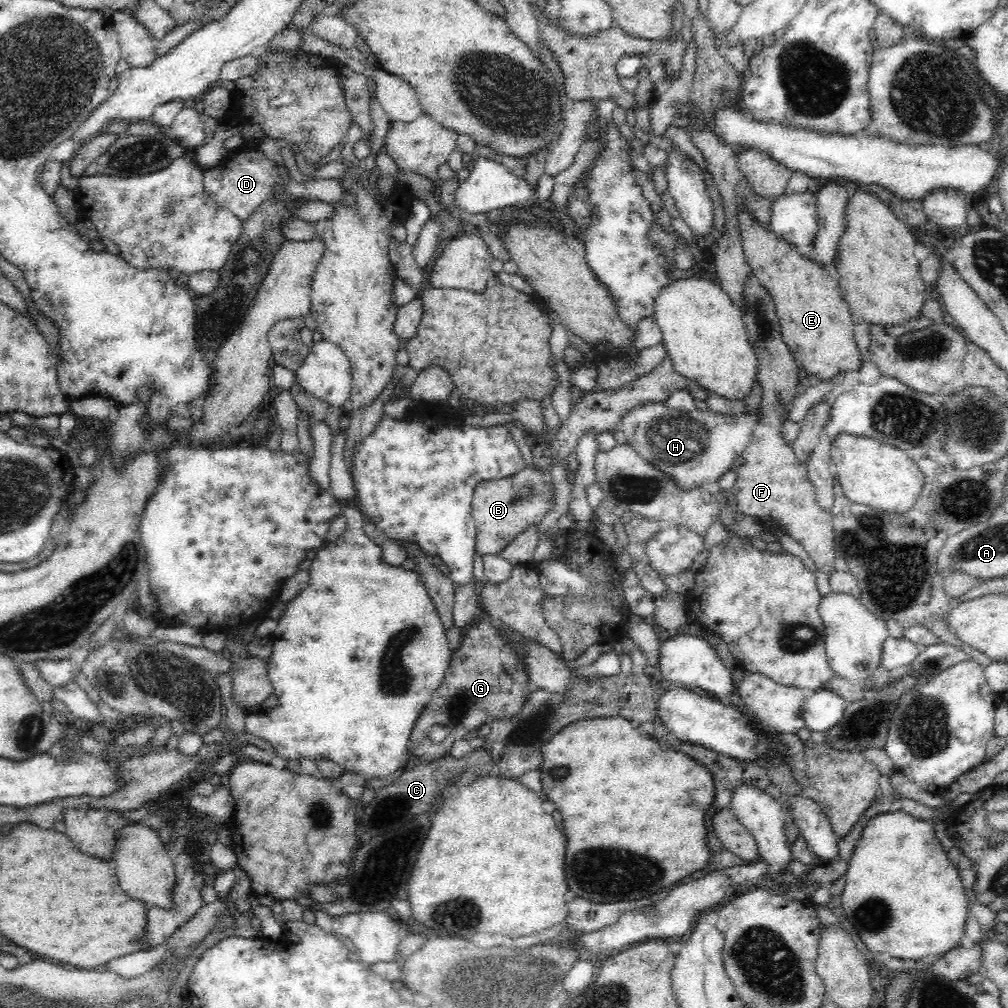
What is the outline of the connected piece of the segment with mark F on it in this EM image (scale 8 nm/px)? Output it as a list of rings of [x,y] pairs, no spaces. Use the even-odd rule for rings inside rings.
[[[752,273],[745,280],[745,291],[743,294],[745,304],[740,307],[747,328],[748,340],[758,361],[756,378],[762,387],[762,415],[759,423],[754,426],[751,441],[742,454],[744,462],[738,466],[731,466],[730,471],[735,474],[735,482],[731,487],[731,494],[737,504],[738,514],[742,514],[744,517],[757,518],[763,527],[769,529],[769,532],[772,531],[791,536],[792,539],[804,547],[808,557],[814,561],[815,568],[830,575],[832,570],[834,570],[834,558],[836,558],[836,552],[832,550],[834,548],[834,532],[832,532],[833,521],[831,511],[826,511],[821,506],[818,506],[814,485],[807,475],[805,463],[797,460],[793,447],[787,445],[783,437],[780,436],[780,426],[782,426],[784,420],[787,420],[786,416],[789,413],[790,404],[798,391],[799,364],[787,344],[783,341],[770,293]]]

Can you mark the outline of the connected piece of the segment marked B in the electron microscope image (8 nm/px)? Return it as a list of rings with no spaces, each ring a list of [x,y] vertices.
[[[524,463],[524,468],[515,475],[506,476],[503,479],[484,480],[476,484],[471,502],[471,516],[476,524],[476,548],[478,555],[497,555],[508,544],[511,544],[520,532],[535,526],[543,516],[554,506],[555,491],[551,484],[548,470],[538,468],[535,464]]]

